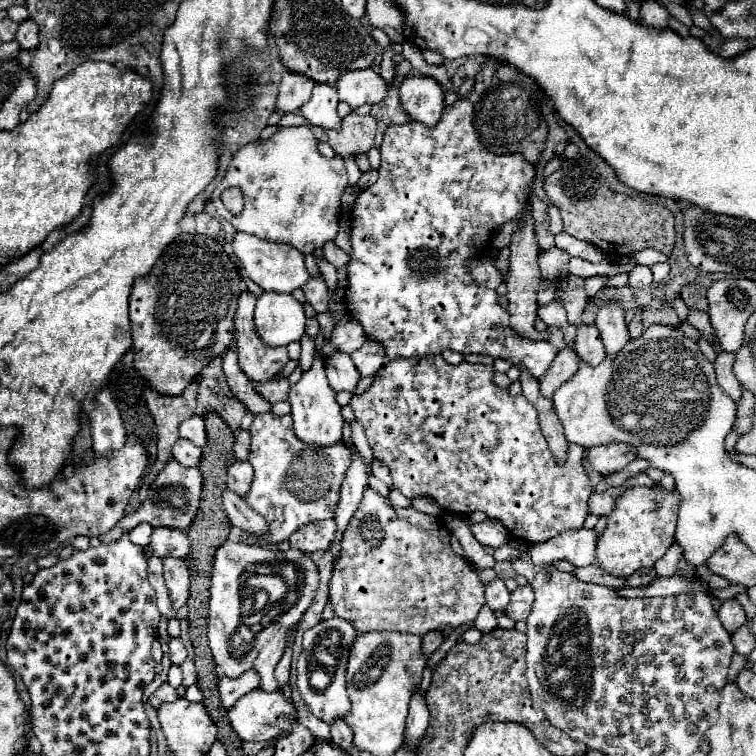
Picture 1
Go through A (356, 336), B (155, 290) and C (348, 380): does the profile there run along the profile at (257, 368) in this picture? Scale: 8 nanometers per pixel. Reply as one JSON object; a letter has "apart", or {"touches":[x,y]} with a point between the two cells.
{"A":"apart","B":{"touches":[234,315]},"C":"apart"}

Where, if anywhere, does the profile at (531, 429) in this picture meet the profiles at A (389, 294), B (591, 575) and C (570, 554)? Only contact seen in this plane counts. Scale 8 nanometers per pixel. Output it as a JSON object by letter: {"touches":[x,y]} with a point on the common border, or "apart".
{"A":{"touches":[414,356]},"B":"apart","C":{"touches":[558,534]}}

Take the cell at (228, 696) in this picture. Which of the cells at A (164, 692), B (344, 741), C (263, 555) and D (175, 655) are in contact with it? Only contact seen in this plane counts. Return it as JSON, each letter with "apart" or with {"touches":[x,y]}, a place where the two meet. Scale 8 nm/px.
{"A":"apart","B":"apart","C":{"touches":[243,674]},"D":"apart"}

